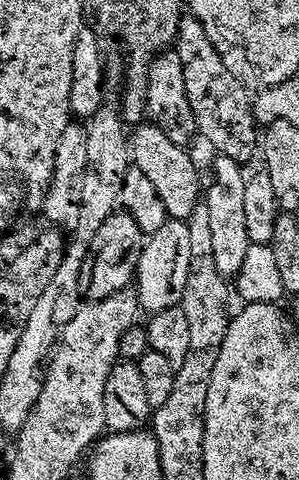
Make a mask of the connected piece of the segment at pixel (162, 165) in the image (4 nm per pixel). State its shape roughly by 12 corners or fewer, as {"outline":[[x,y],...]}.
{"outline":[[150,121],[134,128],[130,158],[157,185],[172,219],[201,201],[191,151]]}

